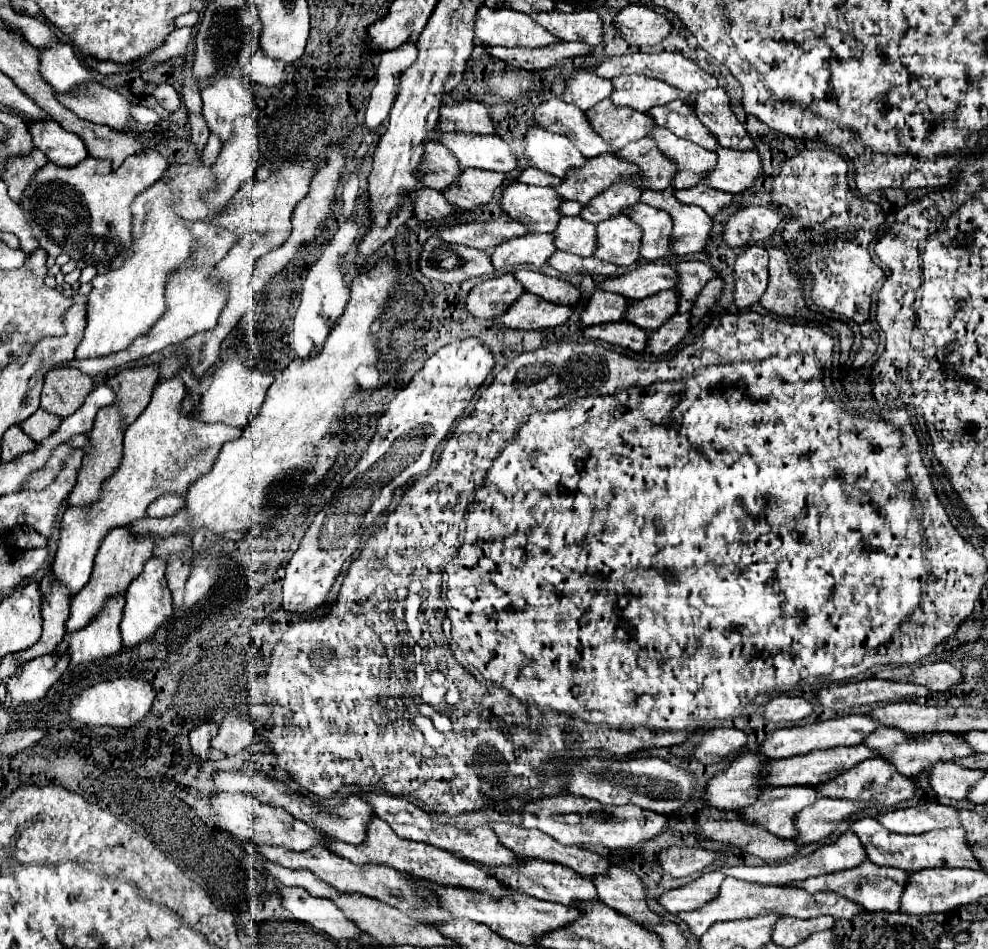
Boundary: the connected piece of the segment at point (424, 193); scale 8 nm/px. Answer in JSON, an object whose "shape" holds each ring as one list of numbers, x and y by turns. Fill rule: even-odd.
{"shape":[[419,189,411,195,415,203,415,217,419,221,441,221,457,217,457,207,449,203,439,191,435,189]]}

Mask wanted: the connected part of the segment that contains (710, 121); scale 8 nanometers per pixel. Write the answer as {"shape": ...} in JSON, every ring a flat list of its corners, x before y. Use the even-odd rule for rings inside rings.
{"shape":[[723,87,707,89,705,93,693,95,697,101,695,113,701,117,703,125,717,135,721,147,729,149,755,149,755,141,743,123,735,117,731,109,731,99]]}

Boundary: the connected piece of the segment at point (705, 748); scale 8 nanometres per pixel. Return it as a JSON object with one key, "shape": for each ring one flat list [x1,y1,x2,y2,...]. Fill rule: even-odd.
{"shape":[[717,727,703,735,699,749,693,753,695,759,705,765,713,765,717,761,725,761,729,755,743,751,747,745,747,735,733,727]]}

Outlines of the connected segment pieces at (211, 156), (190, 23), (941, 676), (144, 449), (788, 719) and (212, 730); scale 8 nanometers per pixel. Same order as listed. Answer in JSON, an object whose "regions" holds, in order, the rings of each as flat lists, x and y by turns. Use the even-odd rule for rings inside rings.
{"regions":[[[209,135,209,141,207,141,205,149,203,149,203,163,205,165,213,165,215,159,217,159,217,155,219,155,219,151,221,151,219,137,217,135]],[[190,11,188,13,182,14,175,19,175,28,182,27,194,27,200,19,199,13,195,11]],[[937,661,937,663,931,663,931,665,915,667,909,675,905,675,905,679,925,685,929,691,943,693,949,687,963,683,963,673,953,663]],[[181,377,159,381,151,403,125,431,125,451,117,473,103,483,101,499,89,509,69,507,61,519,61,539,53,561,55,579,67,589,73,599,87,583,93,571,93,559,101,541,111,529,125,527,135,519,145,517,147,507,165,493,185,495,189,485,203,473,209,473,223,443,237,439,243,431,225,423,203,423,181,413,181,401,187,389],[193,431,201,431,201,437]],[[779,695,765,707,765,719,771,723,799,723,813,713,813,705,807,697]],[[203,723,199,727,195,727,191,733,189,733,189,739,191,739,191,749,193,753,207,761,207,759,213,759,213,749,209,745,209,741,217,735,217,729,219,725,217,723]]]}

